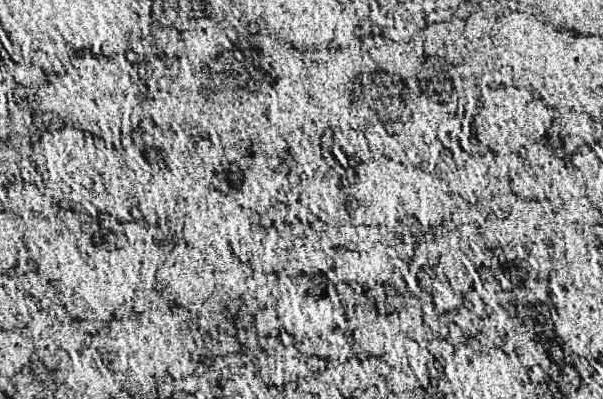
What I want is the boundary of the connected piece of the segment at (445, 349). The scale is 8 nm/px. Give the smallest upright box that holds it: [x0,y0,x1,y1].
[429,337,453,363]

